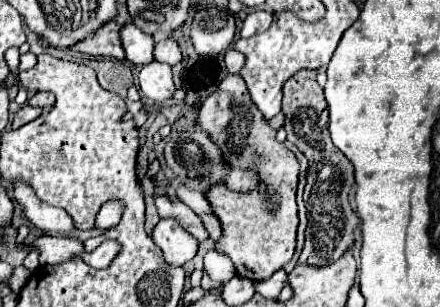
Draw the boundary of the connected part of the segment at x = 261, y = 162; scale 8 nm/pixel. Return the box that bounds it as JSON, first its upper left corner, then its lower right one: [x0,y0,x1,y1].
[197,73,299,281]

